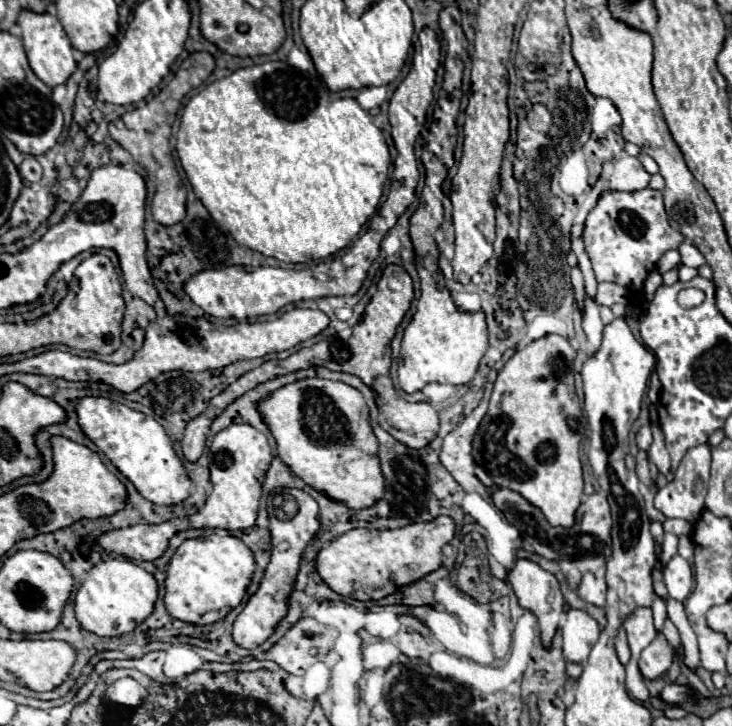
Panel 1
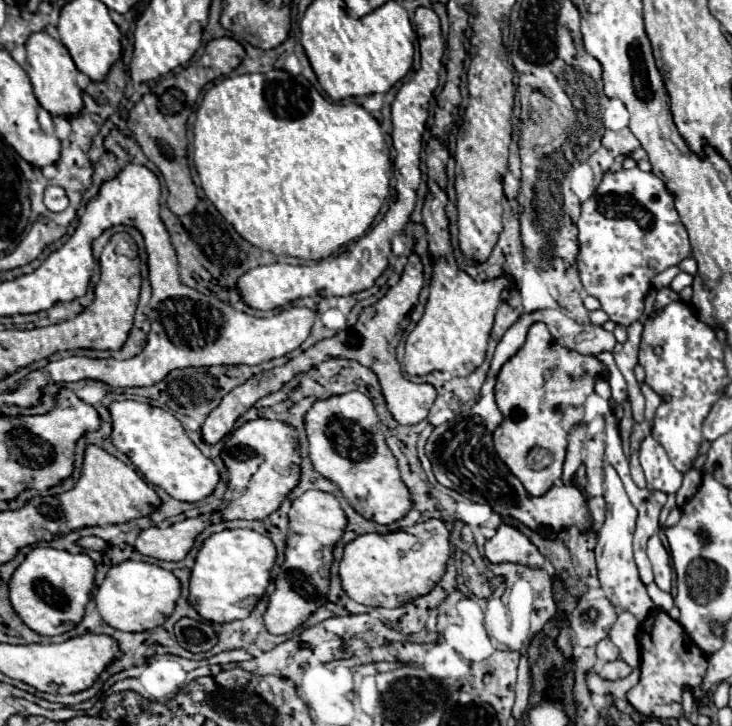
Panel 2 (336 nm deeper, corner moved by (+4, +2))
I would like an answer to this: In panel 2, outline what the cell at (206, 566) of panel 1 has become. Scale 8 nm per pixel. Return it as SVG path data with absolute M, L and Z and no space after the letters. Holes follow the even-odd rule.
M223 530L219 534L211 534L199 550L191 570L191 606L201 614L201 618L215 624L249 616L271 582L271 568L275 560L275 544L265 534L255 530Z

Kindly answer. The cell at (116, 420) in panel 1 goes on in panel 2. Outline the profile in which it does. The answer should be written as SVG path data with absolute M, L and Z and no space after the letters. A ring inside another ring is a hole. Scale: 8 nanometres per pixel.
M135 400L113 402L109 410L113 420L113 444L129 456L129 460L151 484L163 488L171 498L181 502L199 502L213 494L221 480L217 466L213 460L203 456L203 452L187 436L183 424L171 412Z

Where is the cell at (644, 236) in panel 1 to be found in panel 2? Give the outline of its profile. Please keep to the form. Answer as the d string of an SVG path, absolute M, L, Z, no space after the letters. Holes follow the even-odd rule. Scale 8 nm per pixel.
M639 168L607 172L595 190L595 194L581 204L579 228L579 274L589 296L601 302L601 308L609 318L621 326L629 326L643 314L643 300L651 288L651 278L669 266L677 266L681 260L691 256L689 238L685 226L681 224L673 194L665 188L653 172L641 172Z

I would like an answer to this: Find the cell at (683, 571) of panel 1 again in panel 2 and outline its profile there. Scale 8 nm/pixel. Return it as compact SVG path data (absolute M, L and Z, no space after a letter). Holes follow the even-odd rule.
M651 536L649 542L647 542L647 556L651 560L651 566L653 566L653 574L655 574L655 584L670 592L671 590L671 559L670 554L667 554L667 549L659 536Z

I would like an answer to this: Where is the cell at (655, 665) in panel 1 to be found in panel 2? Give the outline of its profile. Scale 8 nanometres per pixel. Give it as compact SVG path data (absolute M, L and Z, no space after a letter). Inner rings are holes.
M613 660L613 662L607 662L603 664L603 668L599 670L599 676L605 678L605 680L619 680L619 678L625 678L631 674L631 668L623 662L623 660Z

